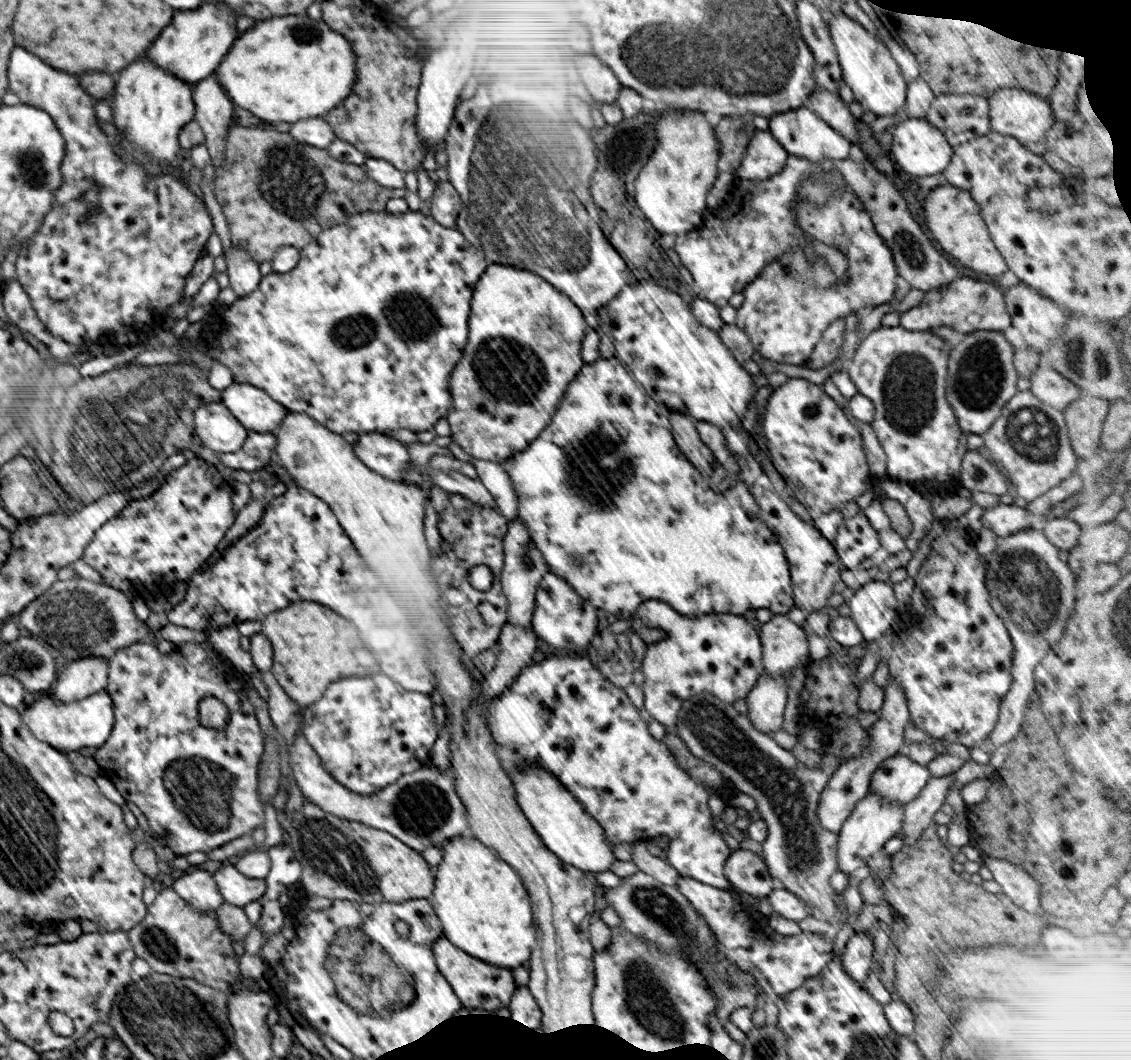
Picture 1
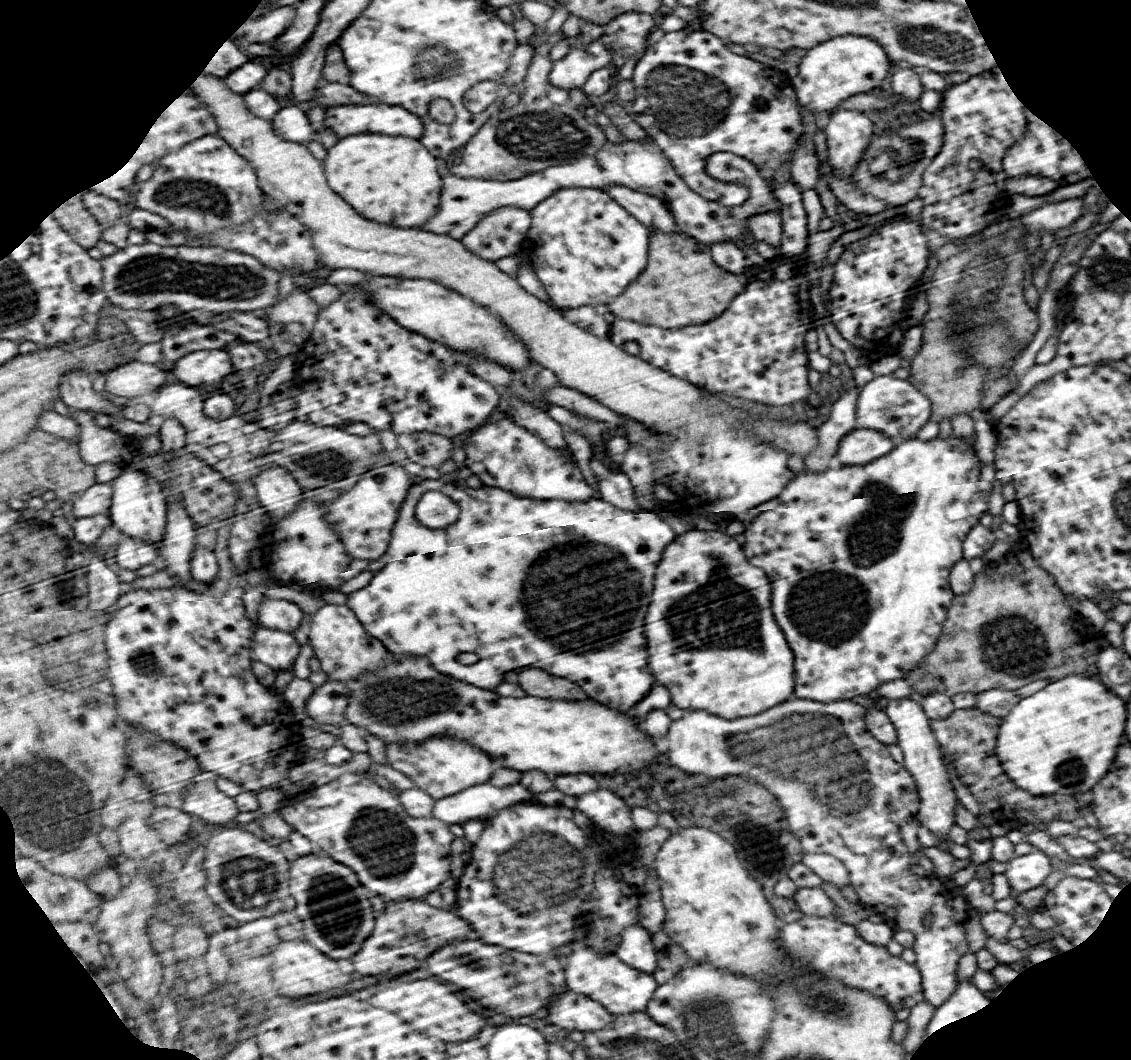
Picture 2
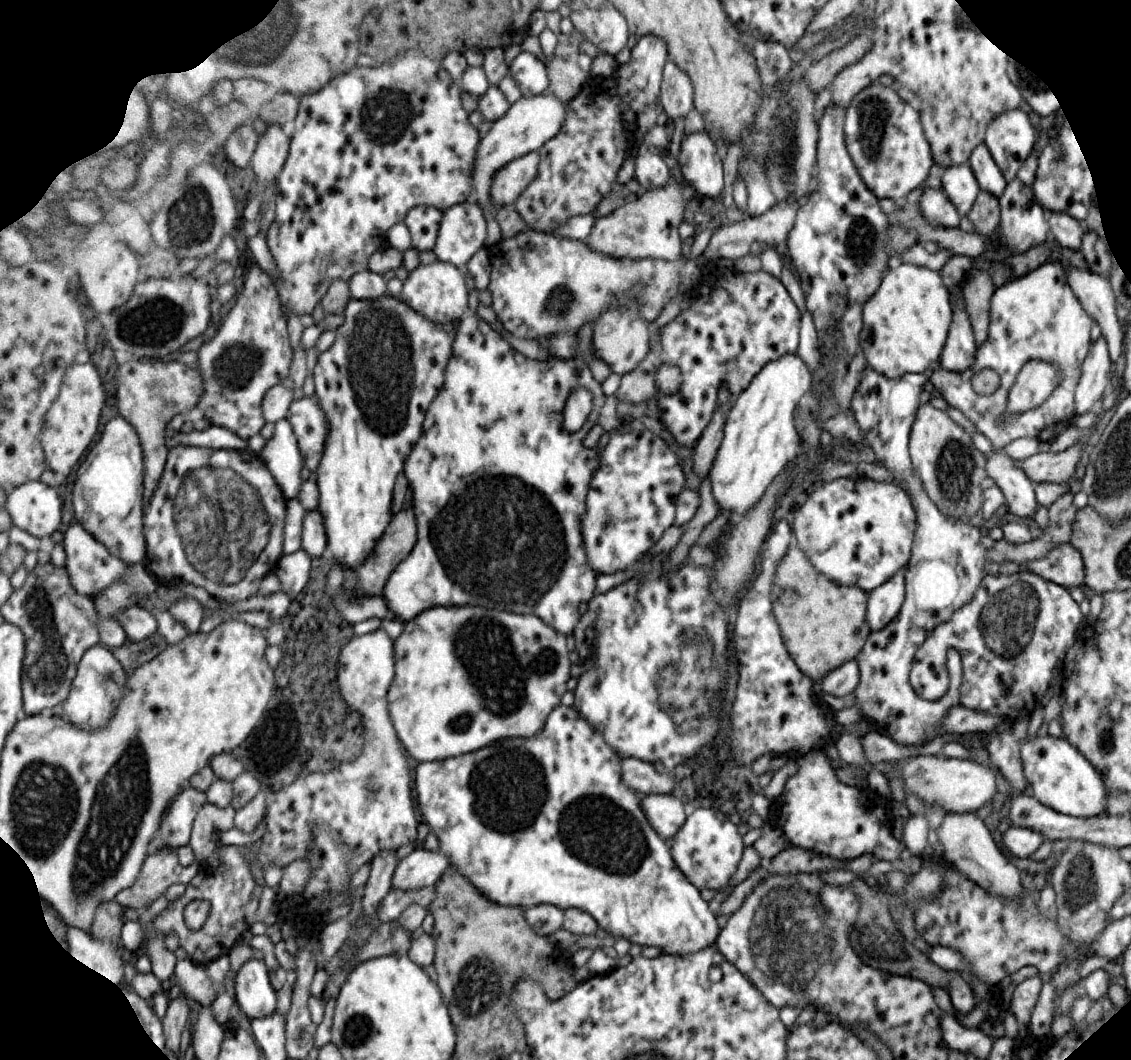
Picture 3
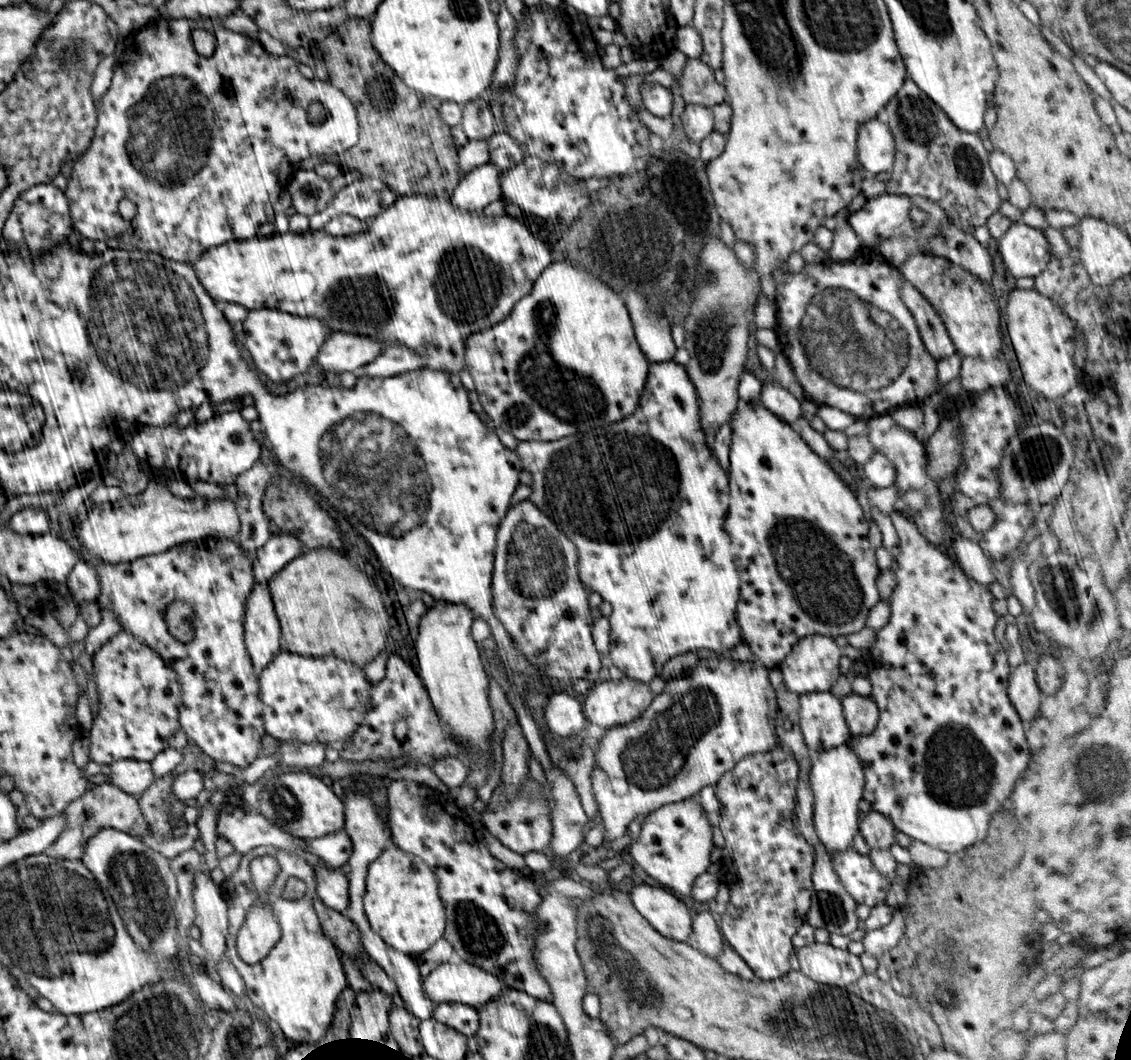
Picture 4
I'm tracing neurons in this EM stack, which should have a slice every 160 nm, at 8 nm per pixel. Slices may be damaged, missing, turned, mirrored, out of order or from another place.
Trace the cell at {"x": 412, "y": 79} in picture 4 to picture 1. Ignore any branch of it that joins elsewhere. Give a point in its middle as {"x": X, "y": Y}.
{"x": 291, "y": 69}

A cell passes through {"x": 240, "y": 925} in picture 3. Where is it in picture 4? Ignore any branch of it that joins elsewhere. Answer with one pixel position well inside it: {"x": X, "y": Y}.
{"x": 650, "y": 31}

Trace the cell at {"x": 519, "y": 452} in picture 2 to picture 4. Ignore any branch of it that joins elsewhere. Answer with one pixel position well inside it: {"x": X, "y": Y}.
{"x": 539, "y": 597}

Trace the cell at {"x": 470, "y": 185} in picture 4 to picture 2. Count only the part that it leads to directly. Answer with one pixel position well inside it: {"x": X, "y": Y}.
{"x": 922, "y": 759}

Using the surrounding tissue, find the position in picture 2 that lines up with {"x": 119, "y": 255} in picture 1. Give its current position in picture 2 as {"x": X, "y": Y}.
{"x": 1096, "y": 479}

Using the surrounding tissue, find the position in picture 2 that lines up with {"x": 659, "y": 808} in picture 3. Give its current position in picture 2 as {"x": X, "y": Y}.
{"x": 842, "y": 461}

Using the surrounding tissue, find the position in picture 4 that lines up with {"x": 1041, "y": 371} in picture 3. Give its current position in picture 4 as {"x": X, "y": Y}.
{"x": 264, "y": 930}

